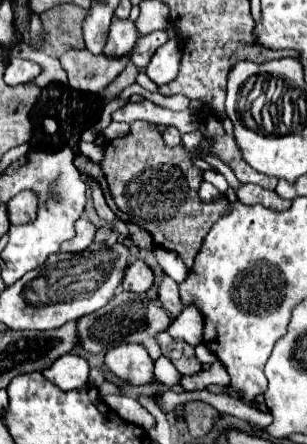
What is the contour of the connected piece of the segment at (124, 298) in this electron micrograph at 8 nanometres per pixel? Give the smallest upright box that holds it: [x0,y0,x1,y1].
[78,290,170,360]

